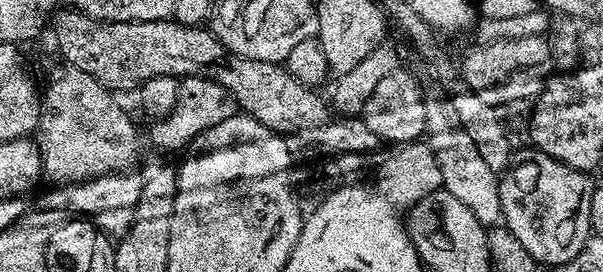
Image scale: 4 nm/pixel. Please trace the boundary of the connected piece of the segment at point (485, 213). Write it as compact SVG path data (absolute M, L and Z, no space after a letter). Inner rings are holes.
M448 98L441 99L425 99L426 122L424 126L426 129L426 143L438 158L438 166L442 170L442 187L450 194L454 194L454 198L460 199L474 213L474 218L478 218L478 222L482 222L485 226L499 225L502 217L500 214L500 186L497 173L492 172L490 167L486 166L486 161L478 152L473 139L470 138L463 126L460 125L458 114L455 113L452 101Z

